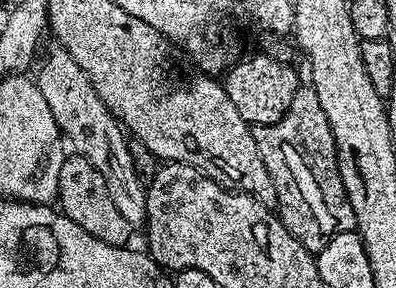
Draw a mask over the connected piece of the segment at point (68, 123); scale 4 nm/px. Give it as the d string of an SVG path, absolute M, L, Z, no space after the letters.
M60 48L53 50L35 75L37 86L51 108L51 114L62 137L68 145L70 142L73 146L72 151L85 157L101 174L106 192L121 218L124 218L132 229L140 229L147 221L147 191L144 181L140 179L136 167L133 166L130 145L124 129L101 102L101 98L97 97L97 92L81 68L73 62L72 56Z

